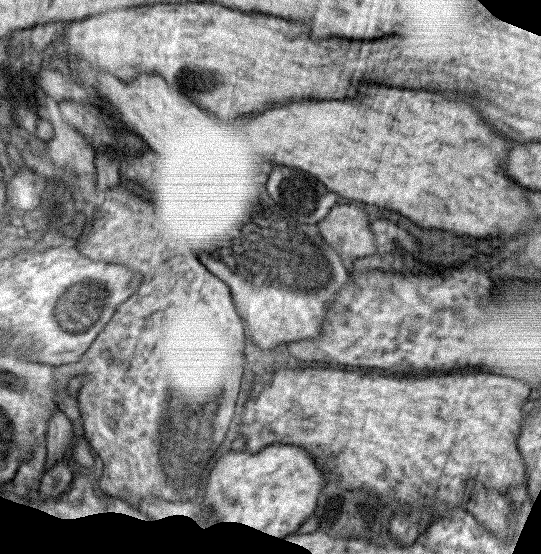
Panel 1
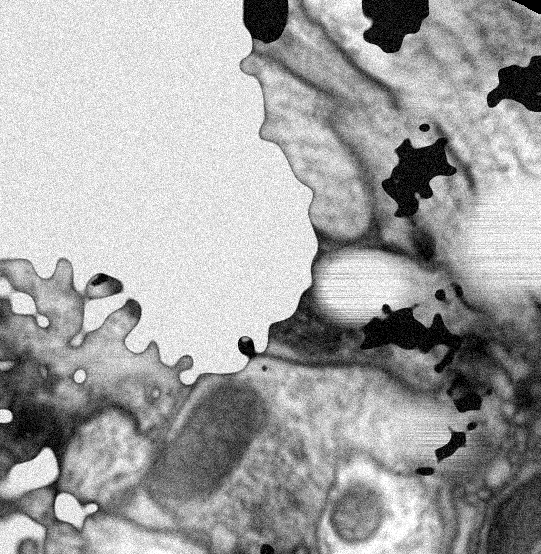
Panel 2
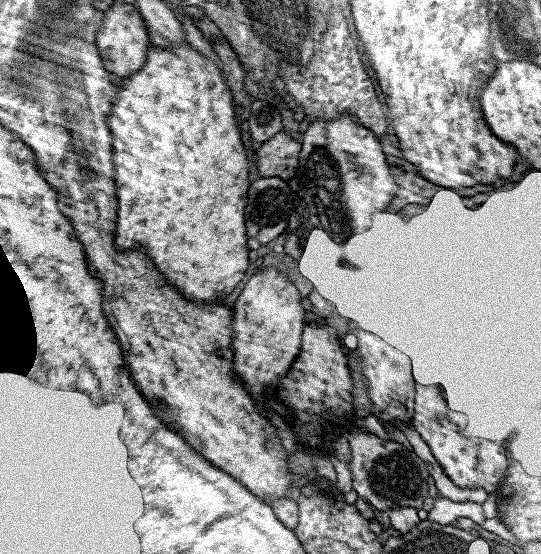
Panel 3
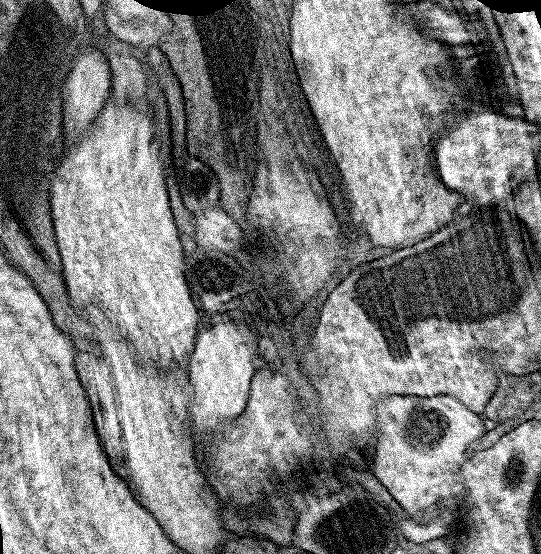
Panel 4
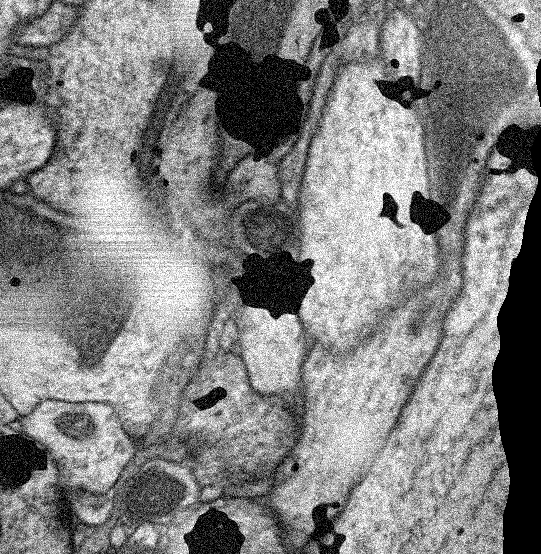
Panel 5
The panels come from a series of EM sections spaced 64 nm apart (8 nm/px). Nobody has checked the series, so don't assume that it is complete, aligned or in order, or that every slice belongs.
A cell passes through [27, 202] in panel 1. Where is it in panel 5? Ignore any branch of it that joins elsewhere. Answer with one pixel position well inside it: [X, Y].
[144, 537]

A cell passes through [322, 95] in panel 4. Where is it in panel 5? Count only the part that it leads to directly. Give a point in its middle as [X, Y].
[104, 80]

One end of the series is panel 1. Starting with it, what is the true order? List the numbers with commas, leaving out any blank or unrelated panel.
1, 2, 3, 4, 5

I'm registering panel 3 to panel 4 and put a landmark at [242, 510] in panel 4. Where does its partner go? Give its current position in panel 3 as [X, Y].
[310, 455]

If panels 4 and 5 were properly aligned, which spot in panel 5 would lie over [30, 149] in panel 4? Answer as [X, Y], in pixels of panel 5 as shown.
[446, 95]

